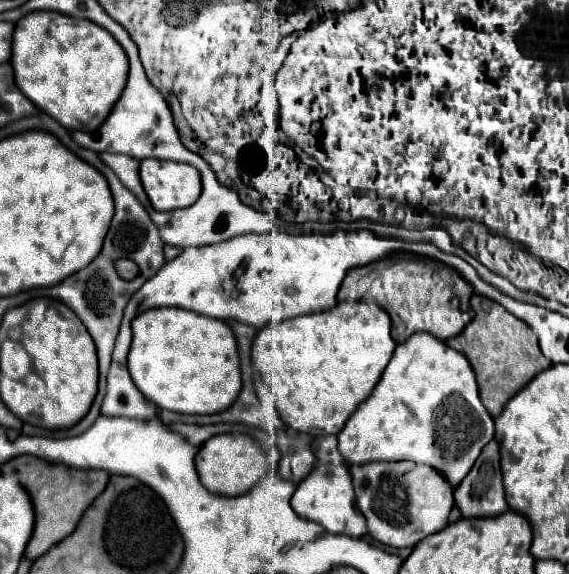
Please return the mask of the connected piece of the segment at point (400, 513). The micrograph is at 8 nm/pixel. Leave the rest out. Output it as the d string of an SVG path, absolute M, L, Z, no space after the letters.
M398 461L398 463L364 463L350 467L356 491L356 505L364 513L368 521L368 533L386 545L392 547L414 547L424 537L444 529L448 525L448 515L454 507L454 487L438 475L438 471L430 467L422 467L420 463Z

